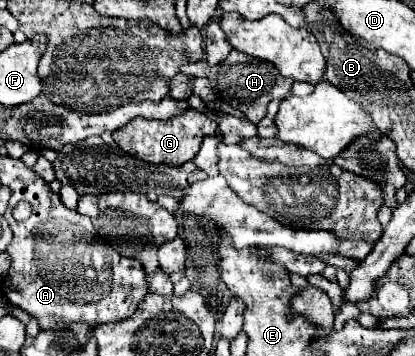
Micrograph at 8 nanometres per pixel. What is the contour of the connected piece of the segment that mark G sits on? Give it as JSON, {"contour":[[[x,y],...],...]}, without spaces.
{"contour":[[[189,110],[189,112],[185,112],[181,116],[173,116],[169,120],[147,120],[147,118],[137,116],[137,118],[129,120],[129,124],[125,124],[117,132],[113,132],[113,140],[117,142],[117,146],[121,150],[125,150],[127,154],[131,154],[143,162],[181,166],[181,164],[193,160],[193,156],[201,148],[203,136],[213,134],[215,130],[217,130],[217,124],[213,124],[213,120],[209,120],[203,112]]]}

